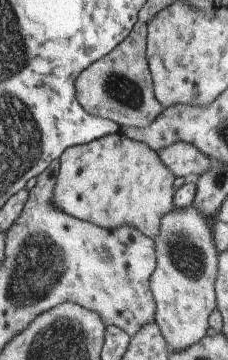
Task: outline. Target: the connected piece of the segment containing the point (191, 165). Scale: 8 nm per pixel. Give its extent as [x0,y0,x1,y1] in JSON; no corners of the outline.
[157,141,212,181]

